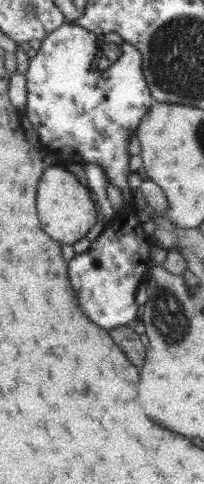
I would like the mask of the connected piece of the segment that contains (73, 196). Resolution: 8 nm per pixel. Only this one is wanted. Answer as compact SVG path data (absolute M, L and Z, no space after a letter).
M64 164L52 165L44 169L44 175L38 183L38 217L42 229L58 243L74 246L78 241L87 237L88 231L98 221L96 213L98 206L87 185L83 182L78 169Z

